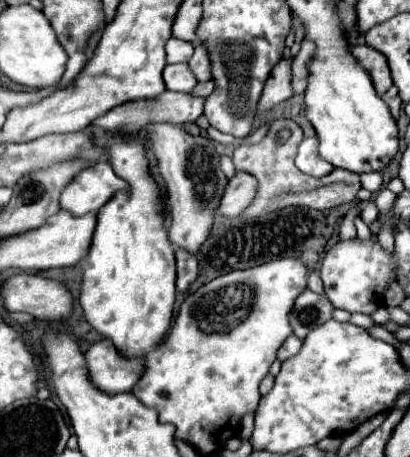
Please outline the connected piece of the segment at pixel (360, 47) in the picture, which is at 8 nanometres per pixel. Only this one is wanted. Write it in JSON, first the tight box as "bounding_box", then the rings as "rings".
{"bounding_box":[352,44,392,96],"rings":[[[356,44],[352,48],[352,54],[358,60],[358,64],[362,64],[366,68],[366,72],[370,74],[370,78],[374,82],[374,90],[378,92],[378,96],[382,96],[392,86],[386,58],[366,44]]]}

